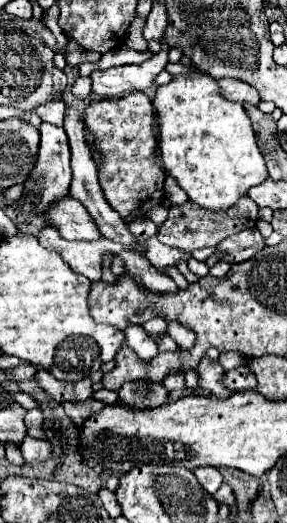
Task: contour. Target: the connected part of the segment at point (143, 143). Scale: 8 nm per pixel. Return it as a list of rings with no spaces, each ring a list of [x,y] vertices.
[[[135,91],[121,99],[107,97],[105,101],[93,99],[85,107],[87,129],[95,135],[93,147],[101,155],[99,165],[99,185],[105,193],[105,199],[125,221],[147,215],[149,209],[163,203],[163,181],[165,171],[157,165],[157,139],[153,133],[153,107],[151,99]]]

